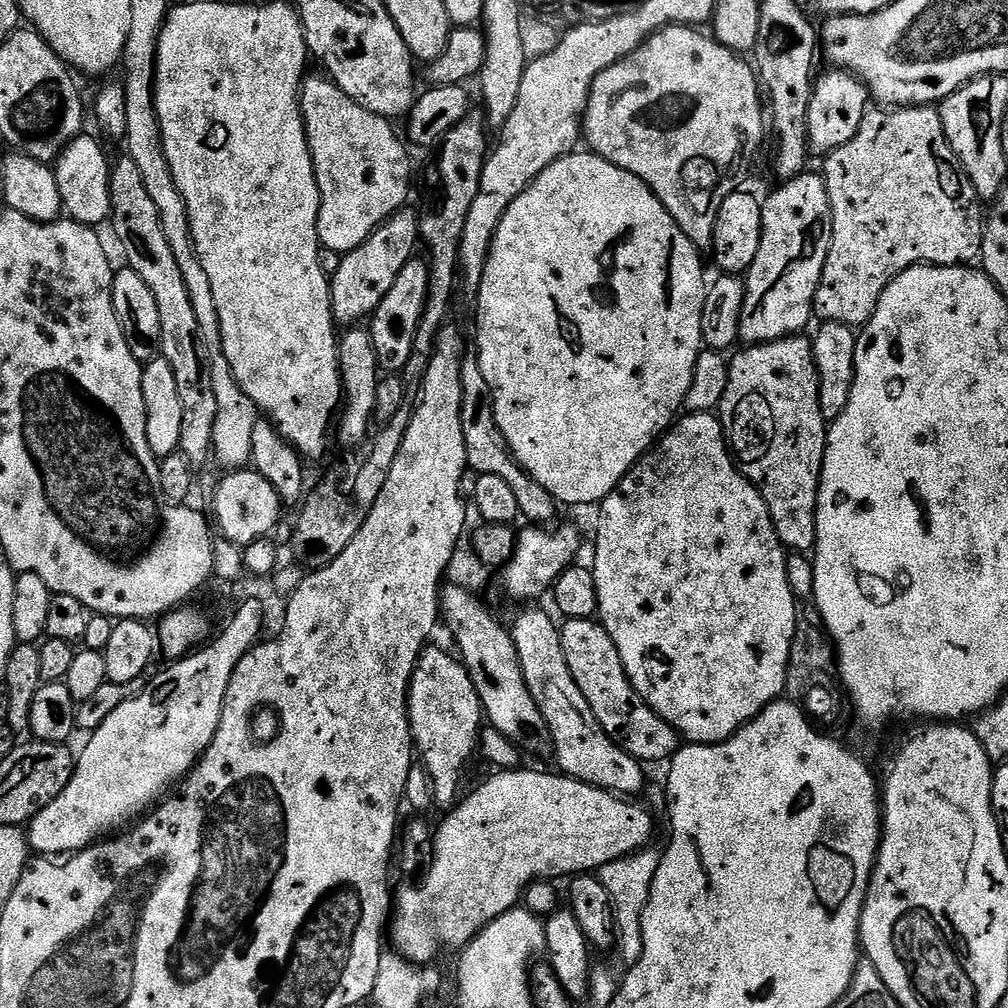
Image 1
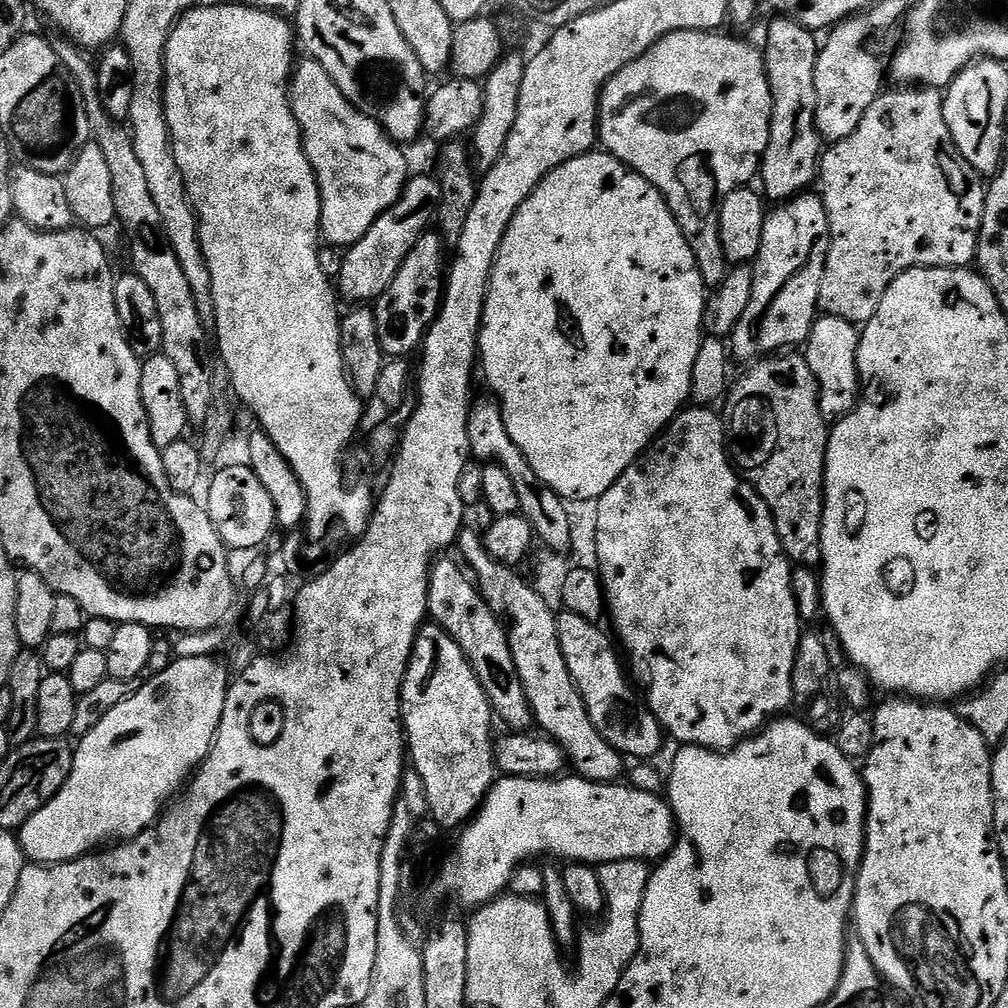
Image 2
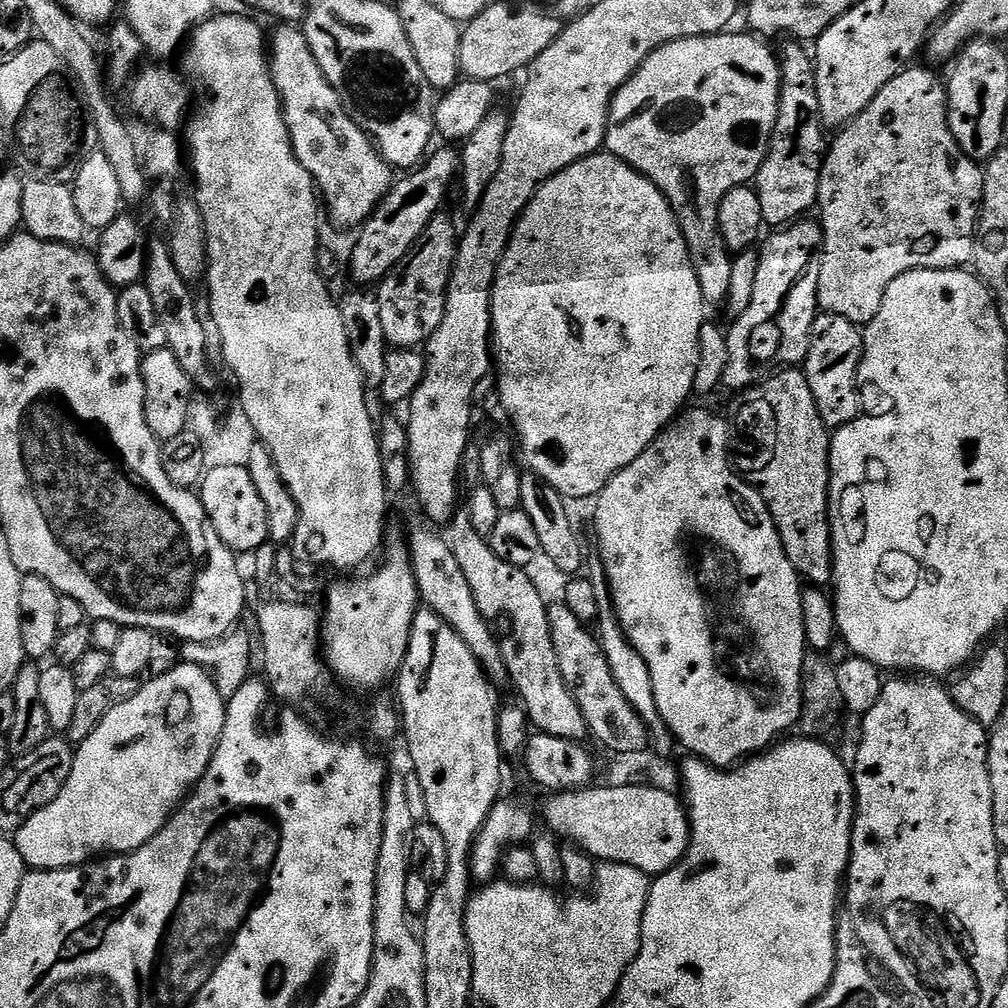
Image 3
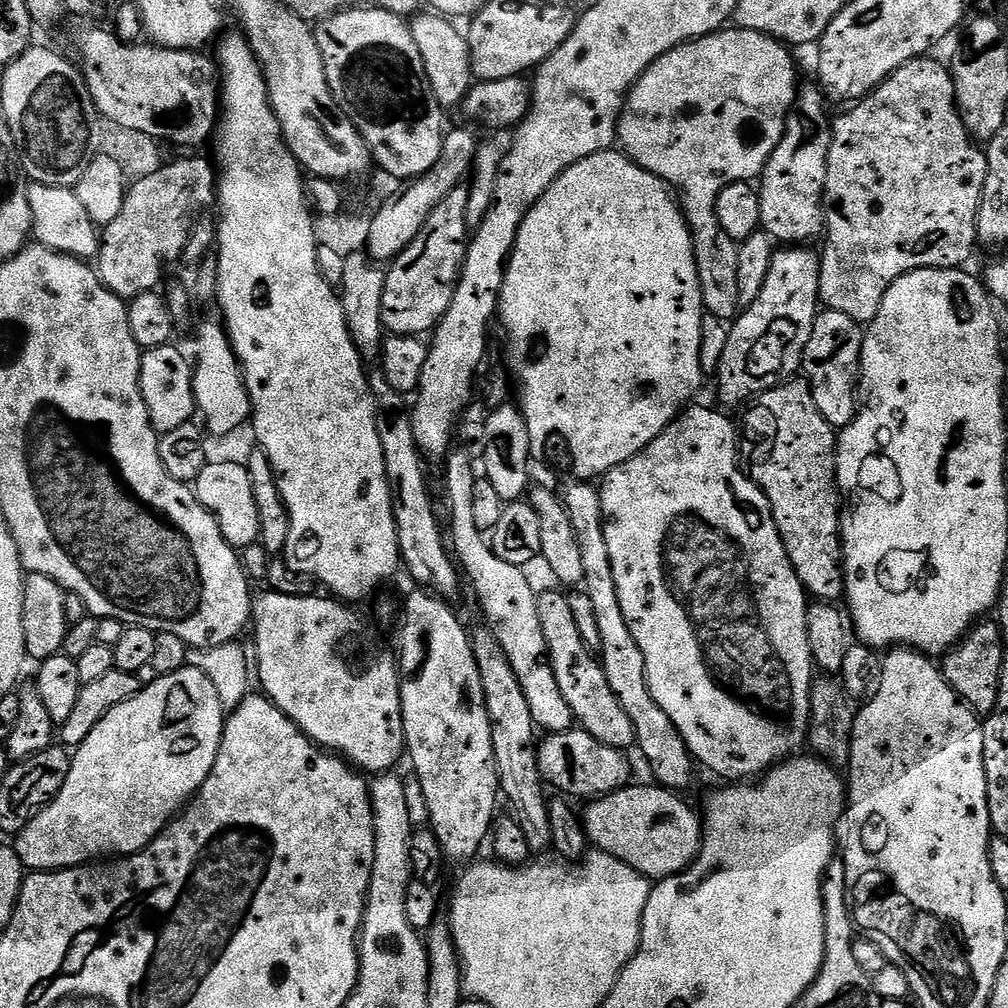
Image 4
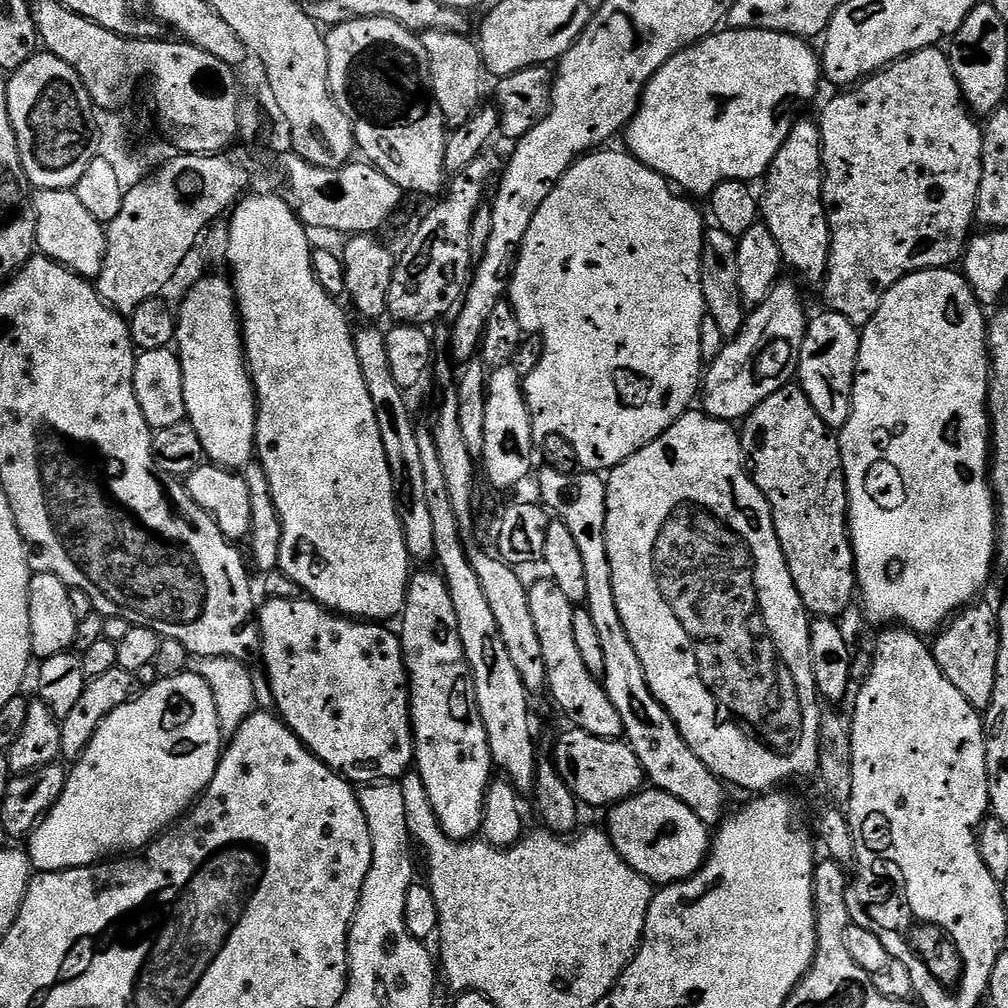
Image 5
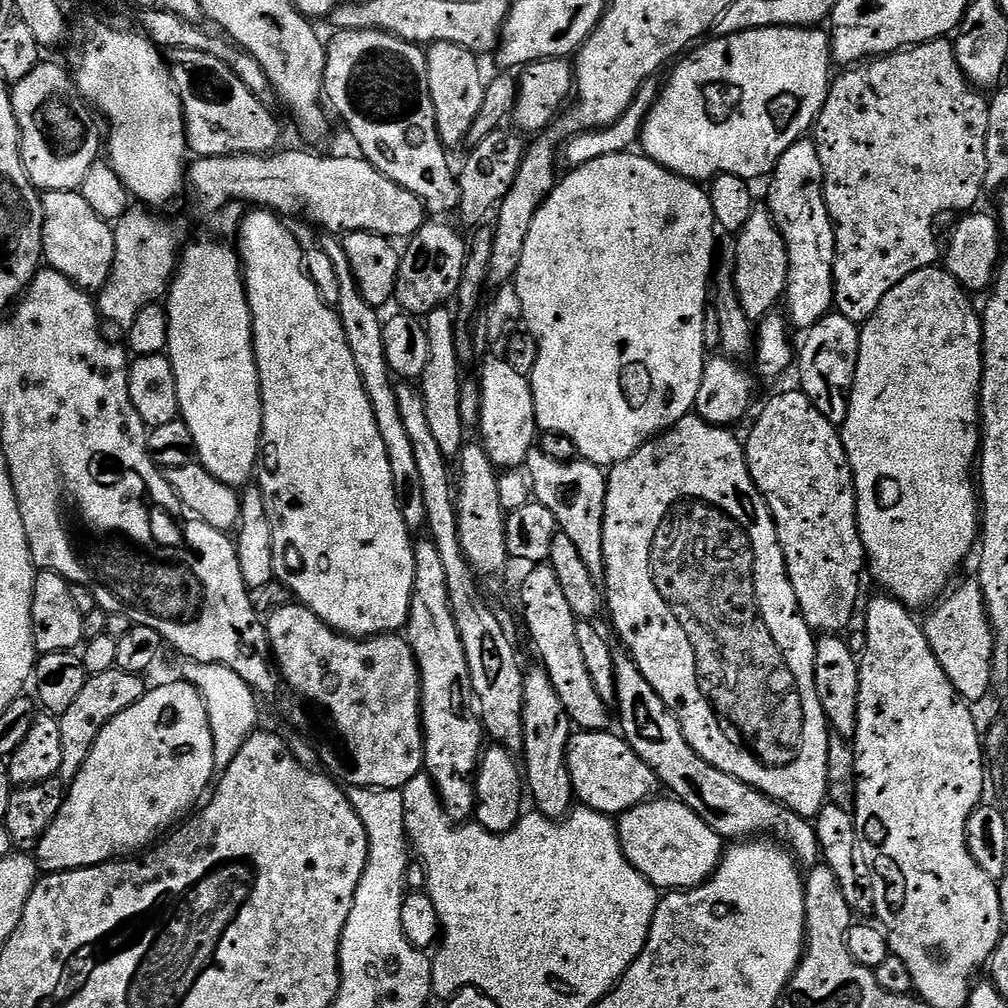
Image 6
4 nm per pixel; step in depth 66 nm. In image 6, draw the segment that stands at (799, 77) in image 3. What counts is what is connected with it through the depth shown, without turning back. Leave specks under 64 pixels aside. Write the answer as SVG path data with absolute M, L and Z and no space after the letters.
M808 138L794 142L794 146L790 146L790 150L786 150L786 154L782 154L782 158L776 160L776 168L770 173L768 182L766 211L772 216L772 221L776 223L786 242L786 254L788 255L786 319L793 329L807 330L813 328L823 316L829 315L834 308L834 278L832 275L836 257L836 229L824 201L822 158L818 158L815 143Z

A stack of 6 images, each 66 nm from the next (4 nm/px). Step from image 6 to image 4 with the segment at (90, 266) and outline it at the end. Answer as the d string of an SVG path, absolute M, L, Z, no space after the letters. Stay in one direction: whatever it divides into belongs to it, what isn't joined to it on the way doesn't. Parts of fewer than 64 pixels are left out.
M35 182L29 183L27 187L33 214L32 236L35 243L53 248L55 252L67 256L75 256L76 259L85 262L100 255L101 233L98 231L98 225L90 218L90 214L86 214L75 187L46 186Z

